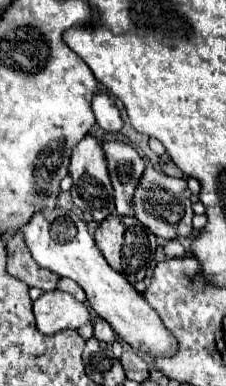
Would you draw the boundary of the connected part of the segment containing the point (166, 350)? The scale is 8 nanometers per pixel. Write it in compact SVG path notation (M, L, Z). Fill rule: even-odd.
M55 208L51 212L39 210L23 228L19 228L19 232L25 238L25 244L31 256L43 268L55 272L61 278L75 280L85 290L89 306L105 322L111 324L111 328L119 334L121 340L125 340L133 348L141 348L143 352L157 354L157 356L169 356L175 352L177 342L163 326L157 312L141 298L141 294L127 282L123 274L109 268L107 260L97 250L95 240L91 238L85 220L77 212L63 210L63 208Z

